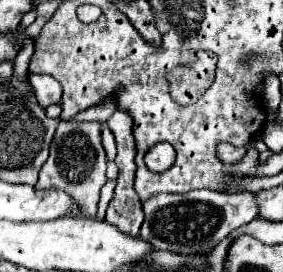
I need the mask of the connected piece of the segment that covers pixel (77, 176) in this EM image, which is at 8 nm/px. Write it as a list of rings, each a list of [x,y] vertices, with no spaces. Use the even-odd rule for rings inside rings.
[[[61,119],[51,141],[49,161],[43,165],[35,189],[63,189],[77,203],[77,215],[81,219],[91,219],[97,211],[99,191],[107,181],[105,165],[107,157],[101,143],[101,123]]]

